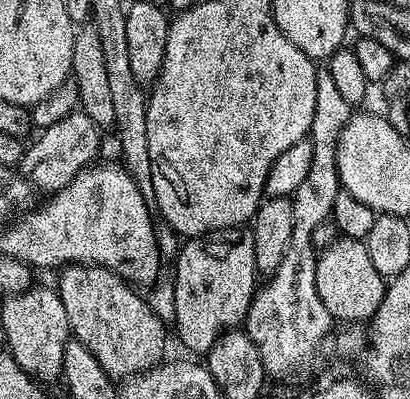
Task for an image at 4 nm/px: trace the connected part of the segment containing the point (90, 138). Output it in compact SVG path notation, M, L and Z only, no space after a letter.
M71 112L62 118L62 122L54 122L54 126L43 129L39 135L33 144L25 147L18 171L33 189L40 191L41 188L44 194L61 192L82 169L89 167L99 157L96 155L100 152L102 132L85 112Z

